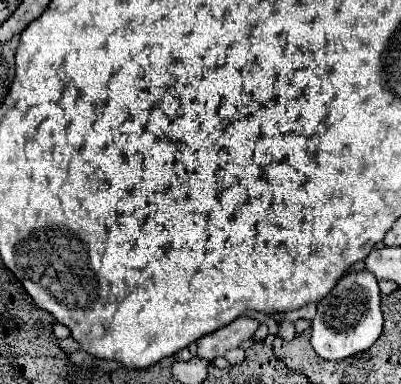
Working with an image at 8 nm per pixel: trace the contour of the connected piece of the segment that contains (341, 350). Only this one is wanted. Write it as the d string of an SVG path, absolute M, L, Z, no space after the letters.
M370 271L348 273L342 277L336 287L318 303L316 317L312 319L312 347L314 351L328 361L340 361L354 357L370 349L382 333L382 311L380 311L380 289L378 279Z

